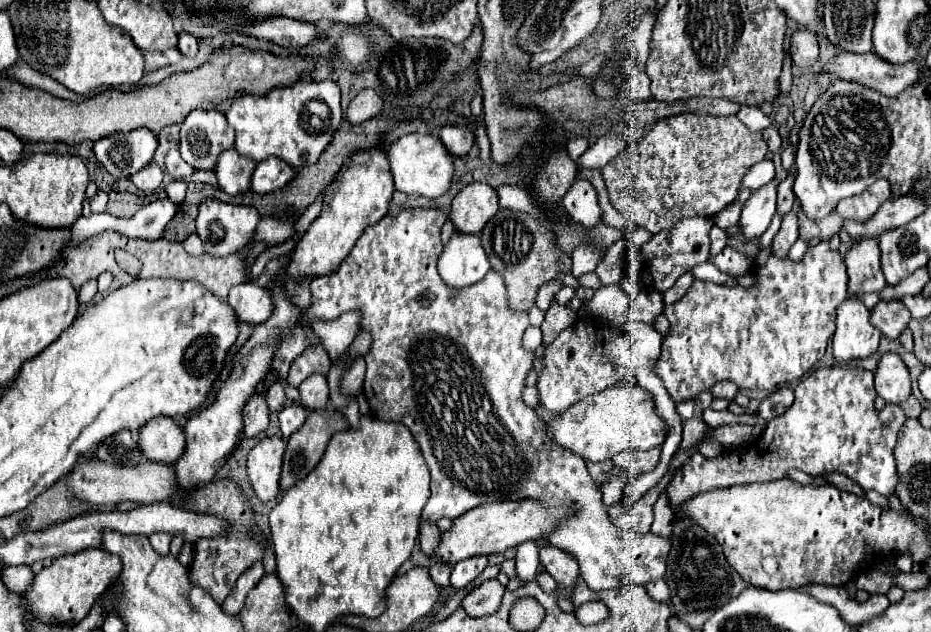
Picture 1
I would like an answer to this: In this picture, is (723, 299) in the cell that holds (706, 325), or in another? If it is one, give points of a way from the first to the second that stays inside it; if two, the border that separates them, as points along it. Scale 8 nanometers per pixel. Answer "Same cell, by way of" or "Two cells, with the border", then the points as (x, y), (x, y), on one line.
Same cell, by way of (710, 311)

